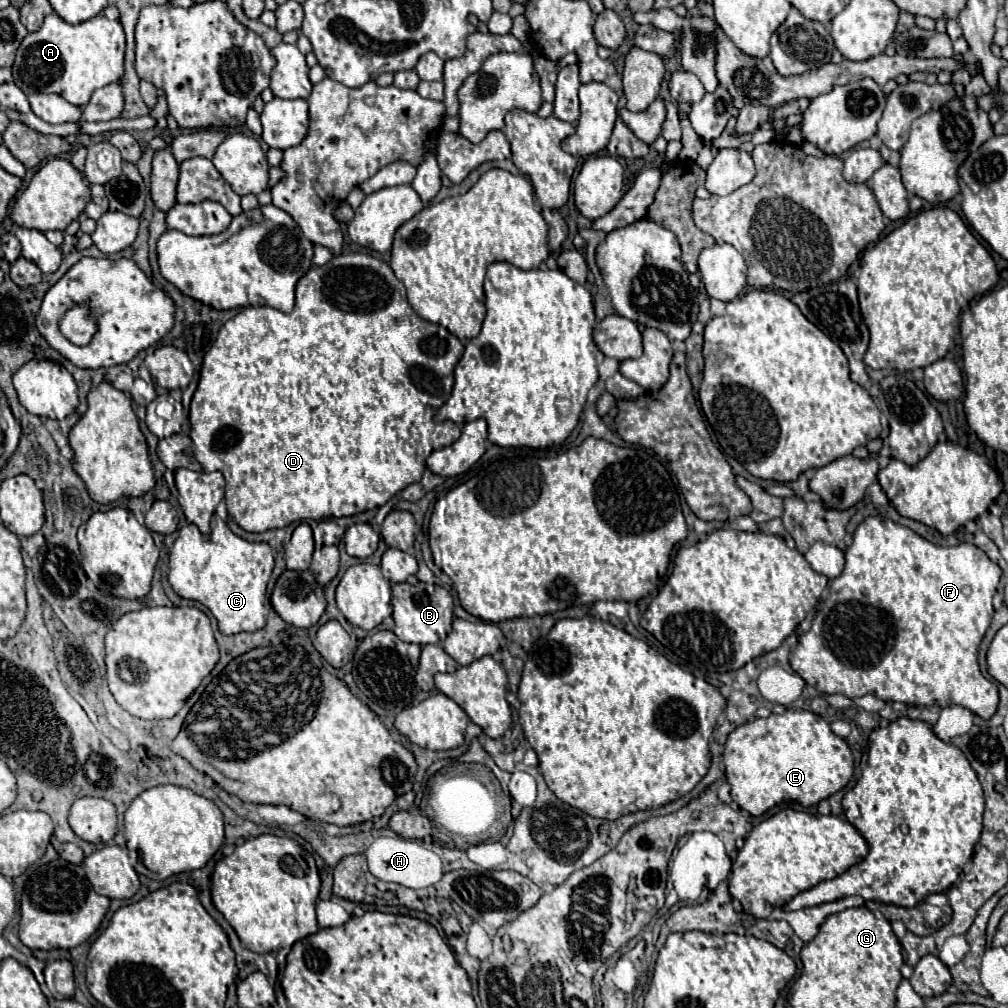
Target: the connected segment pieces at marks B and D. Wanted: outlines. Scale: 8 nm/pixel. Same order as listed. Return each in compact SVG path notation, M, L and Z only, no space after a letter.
M394 583L392 585L392 617L396 621L394 635L406 643L428 645L428 643L444 643L444 637L452 629L452 595L440 587L430 583Z
M348 253L348 255L338 255L334 257L330 263L322 265L322 267L312 267L296 285L296 307L292 313L282 313L282 311L274 311L272 307L244 307L238 311L236 317L232 317L230 321L226 321L212 345L212 349L204 355L204 363L202 363L202 371L200 371L200 383L198 383L198 389L192 397L192 405L190 405L190 423L192 423L192 431L190 431L190 439L192 439L192 449L194 449L194 455L196 459L200 461L202 469L204 471L220 471L226 479L226 505L228 505L228 513L232 515L232 519L246 531L252 531L252 533L262 533L262 531L268 531L268 529L278 529L278 527L286 527L294 521L304 521L304 519L316 519L307 520L307 523L314 529L312 523L318 523L318 519L326 519L326 517L348 517L348 515L356 515L356 513L362 513L362 511L368 511L368 509L378 509L380 505L384 505L388 499L392 499L396 493L400 493L406 485L410 483L416 483L420 481L424 469L426 469L426 457L434 451L434 449L442 449L446 445L452 445L458 437L460 437L460 427L456 423L436 423L434 421L434 415L436 411L450 399L450 393L452 393L452 387L454 387L454 367L456 363L460 361L464 353L464 345L460 343L460 339L456 335L452 335L450 331L446 331L444 327L440 325L434 325L426 319L422 319L408 303L406 299L406 289L404 289L404 283L394 275L394 271L390 269L388 263L372 257L372 255L362 255L362 253Z

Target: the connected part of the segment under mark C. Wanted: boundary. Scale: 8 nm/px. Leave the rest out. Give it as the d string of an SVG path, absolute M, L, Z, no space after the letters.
M216 517L208 537L204 537L196 525L184 525L174 541L168 565L172 589L180 597L208 607L216 617L222 635L256 631L266 625L266 585L274 569L274 551L268 543L244 541Z

